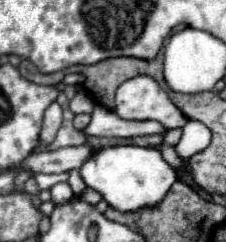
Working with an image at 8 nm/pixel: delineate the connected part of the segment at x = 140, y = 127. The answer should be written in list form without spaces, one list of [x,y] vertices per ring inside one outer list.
[[[96,104],[92,122],[84,130],[84,134],[92,136],[148,136],[148,134],[164,134],[166,128],[160,122],[146,120],[146,122],[130,122],[118,118],[114,112],[106,110],[102,104]]]

